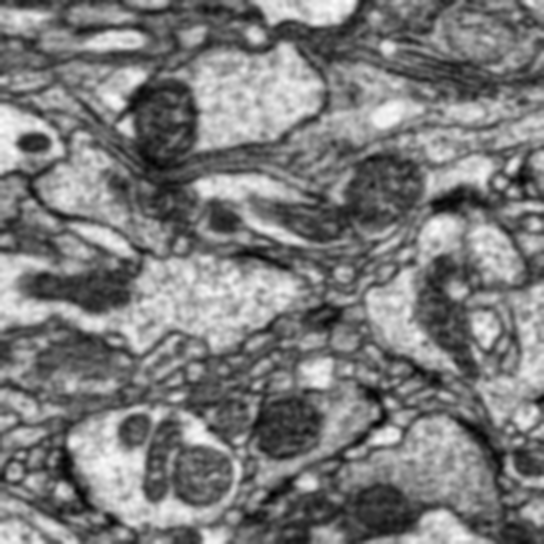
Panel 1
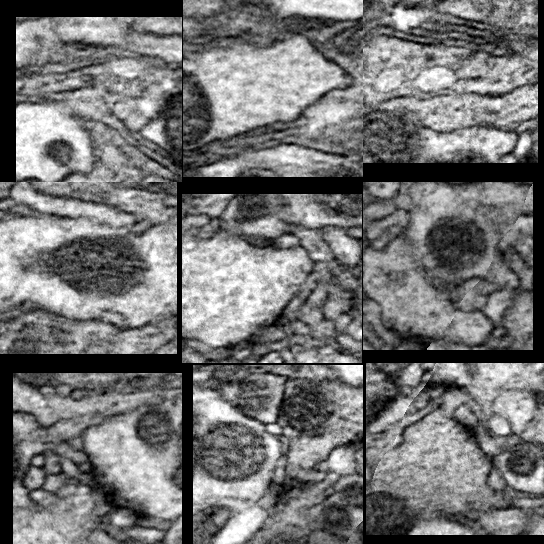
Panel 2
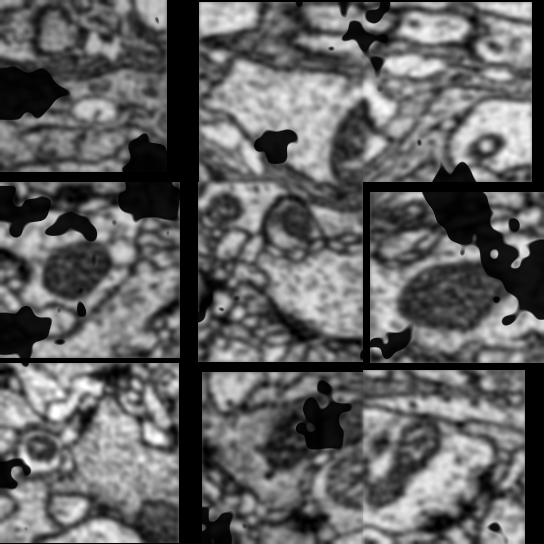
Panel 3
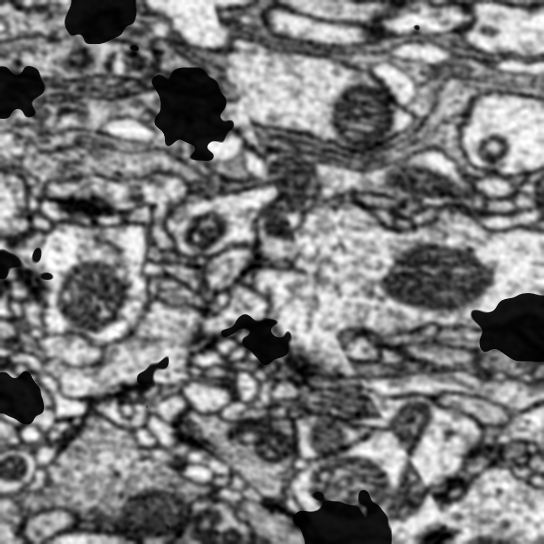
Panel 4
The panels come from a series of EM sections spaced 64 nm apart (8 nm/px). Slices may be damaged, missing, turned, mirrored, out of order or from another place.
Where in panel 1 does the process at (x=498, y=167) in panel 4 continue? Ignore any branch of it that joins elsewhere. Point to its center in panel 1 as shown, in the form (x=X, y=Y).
(x=5, y=136)

